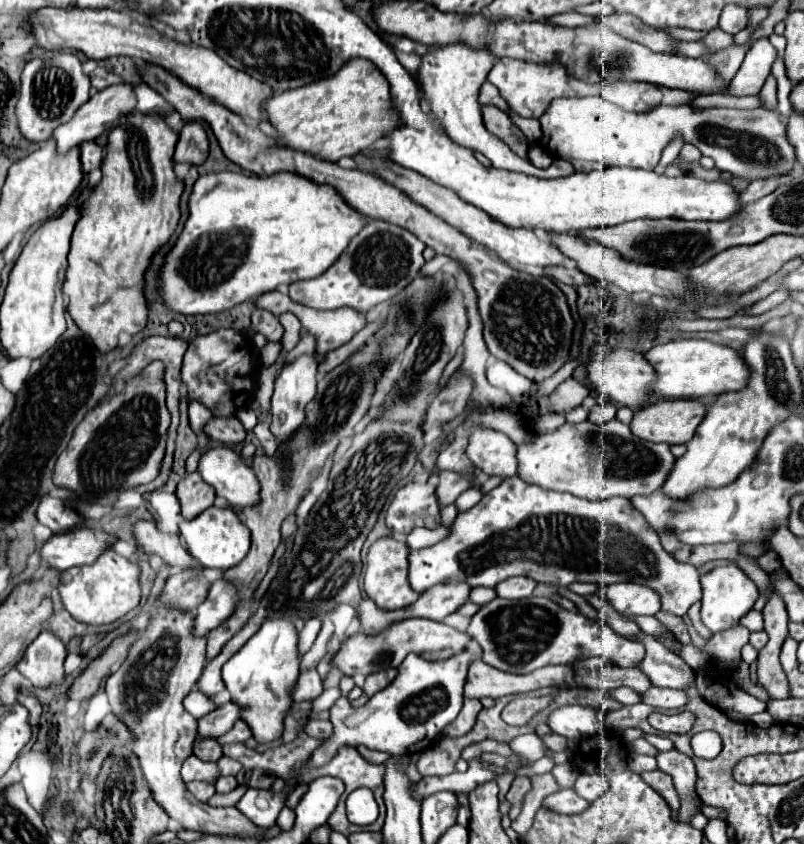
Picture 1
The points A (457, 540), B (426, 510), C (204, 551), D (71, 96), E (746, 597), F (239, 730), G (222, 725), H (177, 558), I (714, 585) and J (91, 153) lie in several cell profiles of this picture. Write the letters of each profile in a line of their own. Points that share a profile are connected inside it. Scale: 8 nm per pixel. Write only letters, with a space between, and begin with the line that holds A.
A
B
C
D
E I
F
G
H
J

